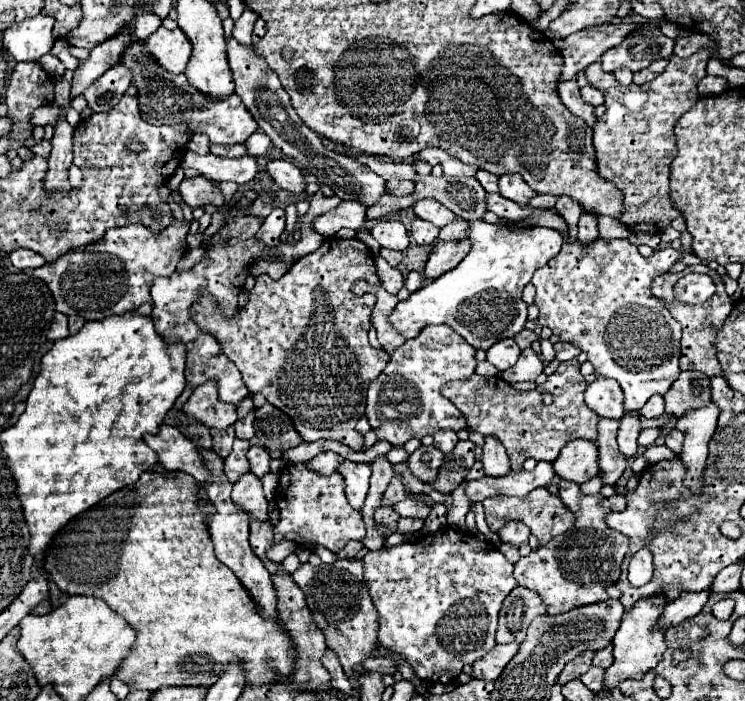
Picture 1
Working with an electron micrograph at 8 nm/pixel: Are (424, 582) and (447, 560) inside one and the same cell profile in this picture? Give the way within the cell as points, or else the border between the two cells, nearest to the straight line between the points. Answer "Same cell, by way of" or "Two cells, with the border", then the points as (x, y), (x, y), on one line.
Same cell, by way of (428, 565)

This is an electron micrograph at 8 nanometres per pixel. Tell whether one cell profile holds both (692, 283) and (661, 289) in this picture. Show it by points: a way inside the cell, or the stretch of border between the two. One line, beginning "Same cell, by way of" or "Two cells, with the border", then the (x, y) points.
Two cells, with the border (673, 304), (674, 285), (681, 278), (683, 278), (683, 276), (692, 273)

